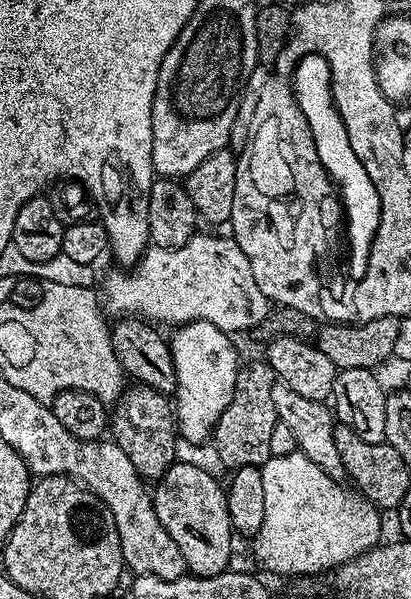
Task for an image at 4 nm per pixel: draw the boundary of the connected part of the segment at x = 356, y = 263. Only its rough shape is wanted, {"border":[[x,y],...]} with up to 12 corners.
{"border":[[317,52],[297,63],[296,98],[321,187],[349,195],[351,275],[365,271],[377,197],[329,99]]}

